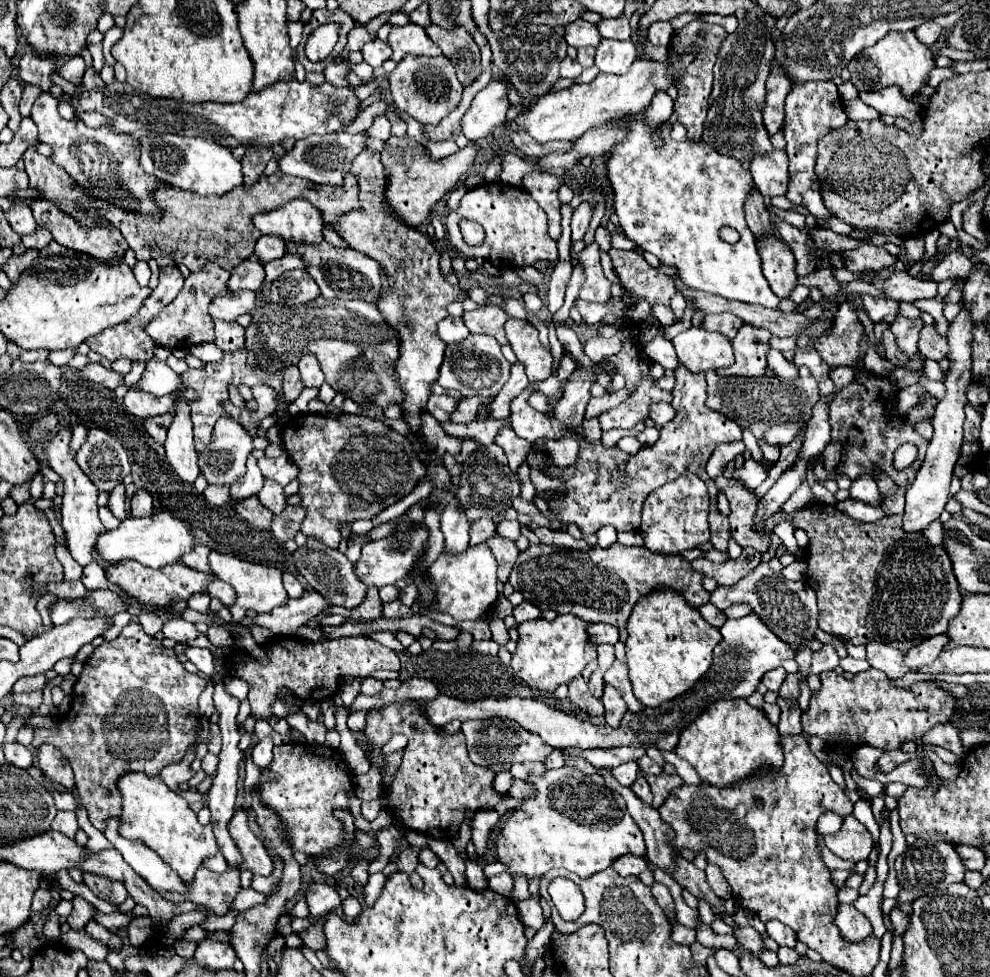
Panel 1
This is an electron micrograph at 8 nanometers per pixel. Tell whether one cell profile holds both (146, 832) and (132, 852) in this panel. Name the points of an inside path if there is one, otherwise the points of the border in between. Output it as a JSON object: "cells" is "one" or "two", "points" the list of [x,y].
{"cells":"two","points":[[120,822],[117,830],[122,837],[133,842],[142,843],[153,854],[157,854],[161,860]]}

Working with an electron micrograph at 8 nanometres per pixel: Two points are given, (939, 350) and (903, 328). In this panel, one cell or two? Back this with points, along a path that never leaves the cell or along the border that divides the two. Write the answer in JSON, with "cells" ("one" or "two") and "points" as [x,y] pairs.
{"cells":"two","points":[[919,352],[919,334],[924,325]]}

